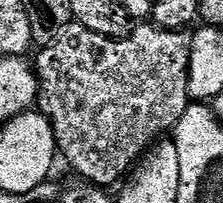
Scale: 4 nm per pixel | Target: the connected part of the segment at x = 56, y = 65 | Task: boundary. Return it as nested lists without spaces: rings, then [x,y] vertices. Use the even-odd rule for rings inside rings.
[[[72,23],[66,25],[61,31],[61,35],[56,37],[50,45],[44,45],[38,50],[39,62],[34,62],[33,65],[39,79],[39,95],[37,98],[38,112],[42,113],[53,127],[55,148],[61,154],[62,160],[64,157],[64,159],[67,160],[81,176],[83,176],[80,178],[82,178],[84,182],[100,187],[111,187],[111,184],[113,184],[114,181],[120,180],[119,182],[122,182],[124,178],[132,172],[136,162],[138,162],[140,158],[142,158],[144,154],[146,154],[148,150],[160,140],[160,138],[170,134],[172,130],[174,130],[175,124],[179,122],[181,115],[185,115],[188,104],[192,100],[191,92],[189,91],[191,39],[192,34],[190,32],[180,31],[178,29],[161,29],[154,24],[143,23],[136,28],[131,36],[126,37],[124,41],[114,41],[113,39],[102,37],[93,31],[89,31],[89,27]]]

